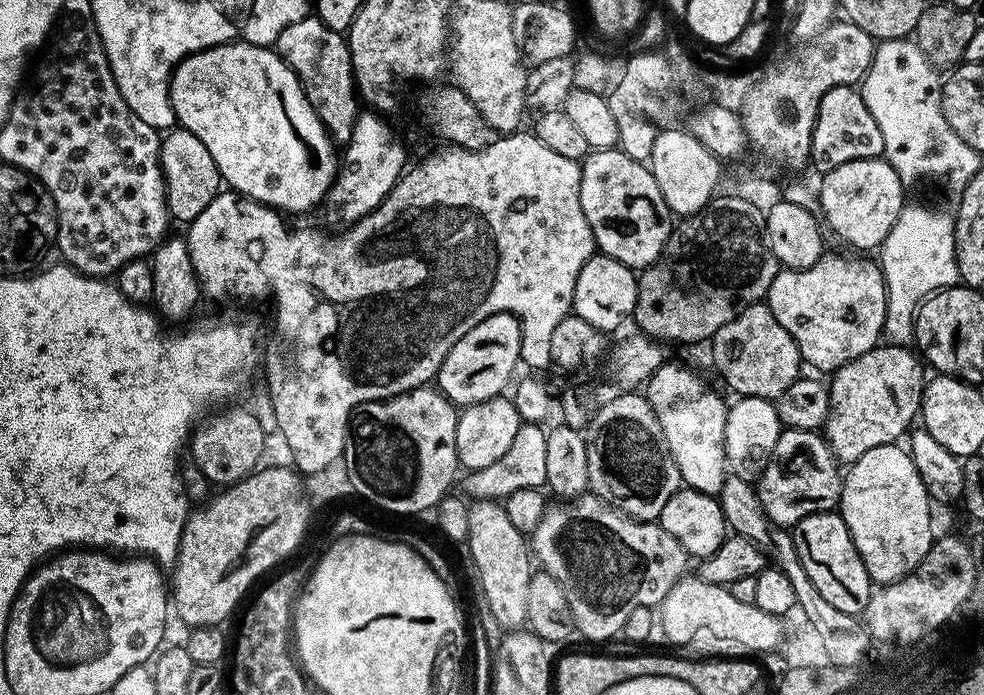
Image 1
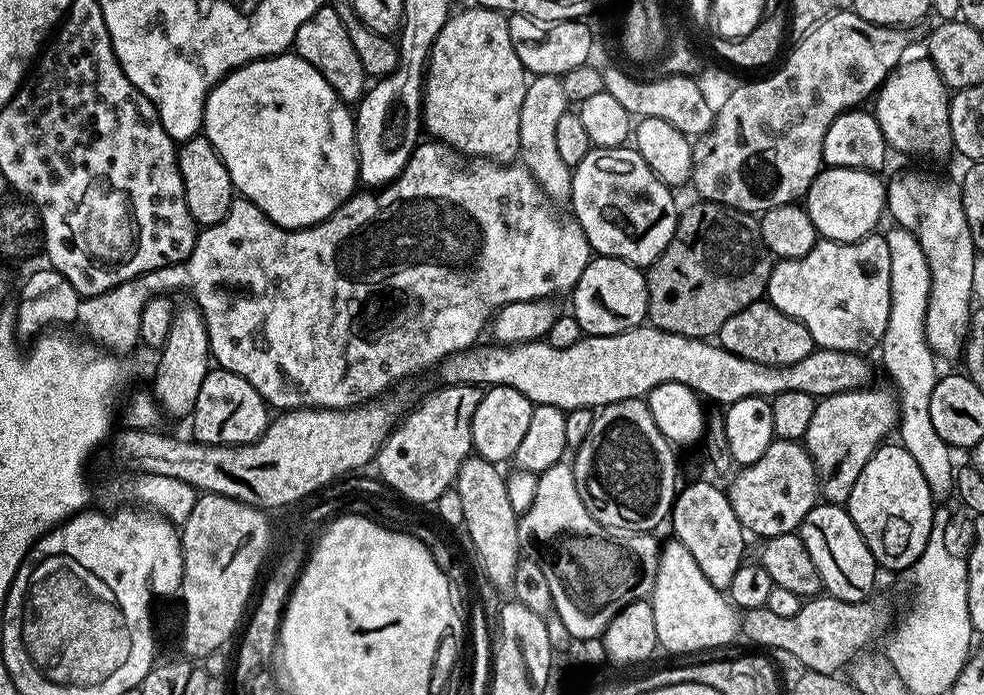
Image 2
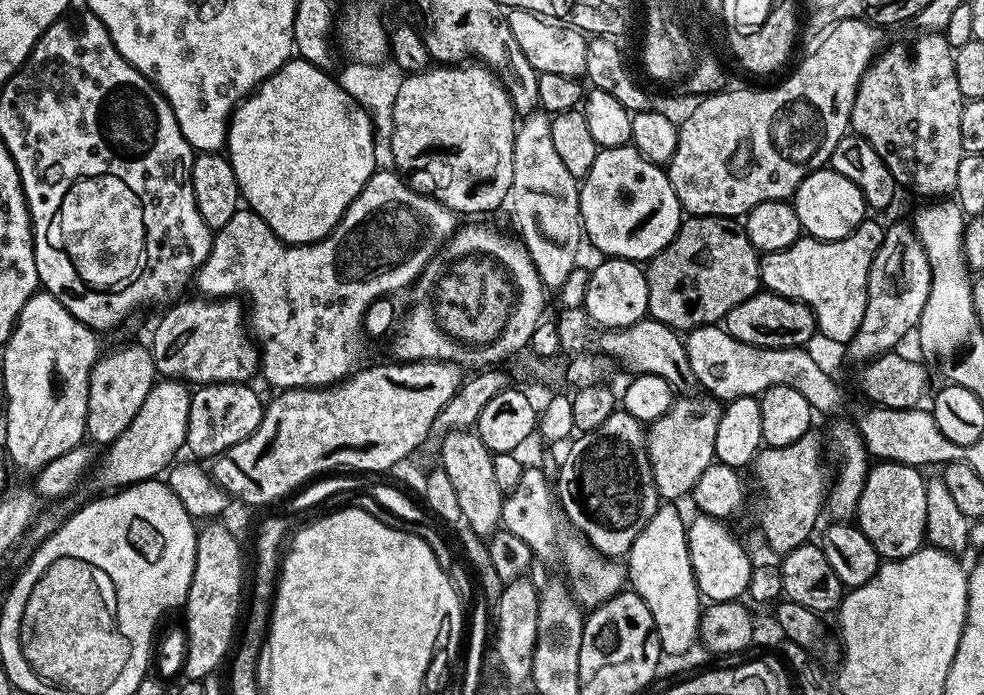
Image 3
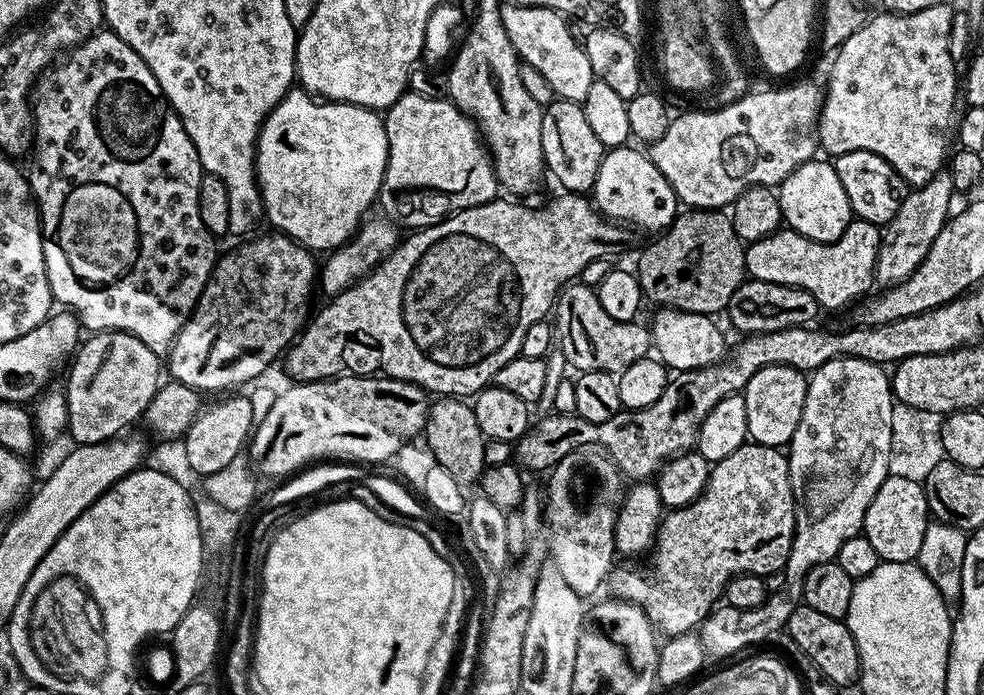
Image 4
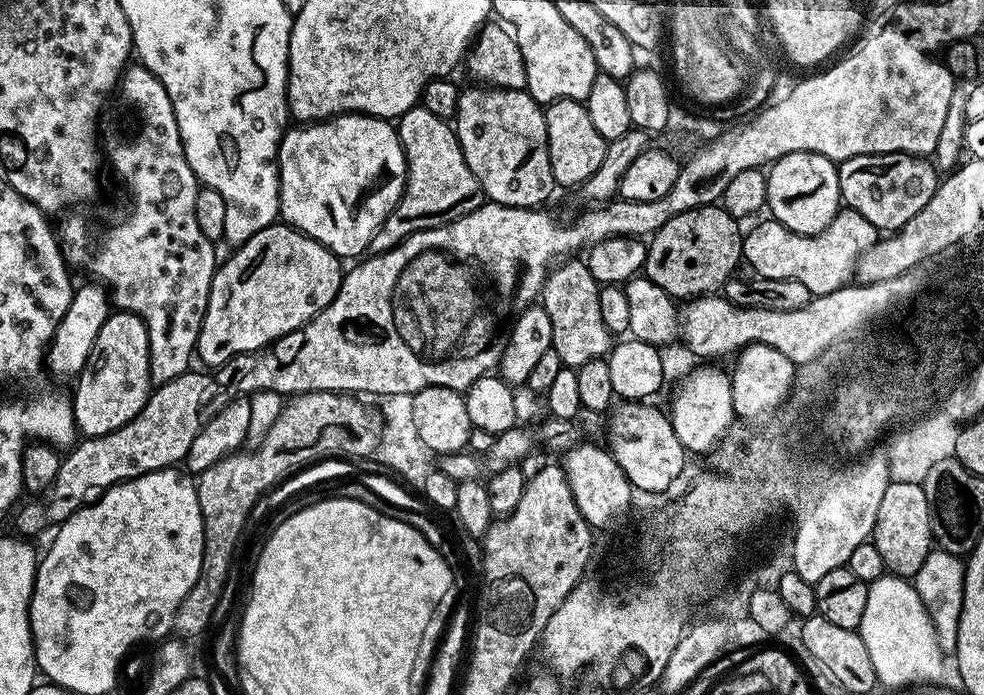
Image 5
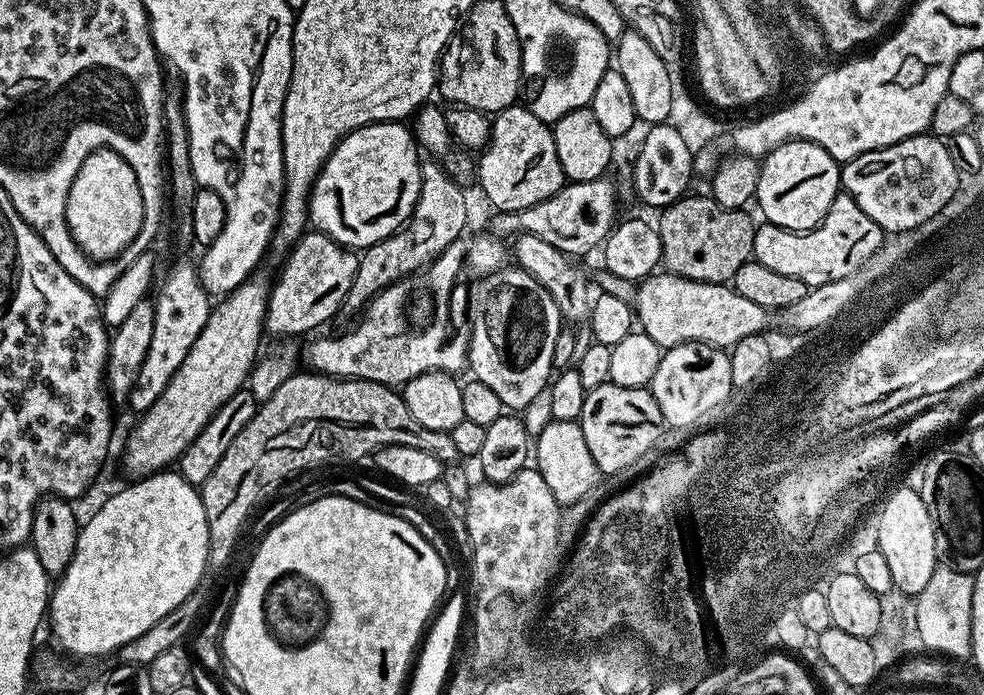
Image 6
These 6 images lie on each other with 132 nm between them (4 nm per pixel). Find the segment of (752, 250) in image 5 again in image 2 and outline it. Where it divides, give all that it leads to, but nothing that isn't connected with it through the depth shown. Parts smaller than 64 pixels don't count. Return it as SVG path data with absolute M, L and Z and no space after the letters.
M873 234L864 236L860 240L855 240L847 244L846 242L838 242L837 240L817 239L816 245L810 250L810 254L806 254L797 260L777 259L772 265L772 273L768 279L768 290L766 299L768 303L773 304L778 310L782 310L782 314L786 314L790 318L794 318L798 322L802 322L806 326L806 330L810 330L810 338L816 348L829 348L830 350L842 350L843 352L867 353L867 348L875 349L881 338L884 337L884 331L888 325L890 318L890 246L887 239L883 235Z

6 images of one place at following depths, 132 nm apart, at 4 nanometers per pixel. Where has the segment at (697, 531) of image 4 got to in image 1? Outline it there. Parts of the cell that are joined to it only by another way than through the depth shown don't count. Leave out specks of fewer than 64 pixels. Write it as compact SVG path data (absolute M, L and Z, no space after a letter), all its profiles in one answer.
M874 347L846 362L835 369L836 377L830 380L832 409L828 411L826 439L837 461L848 466L862 458L866 450L874 450L874 446L897 443L899 436L913 427L912 419L920 416L926 383L925 361L915 351L912 353L911 347L884 347Z

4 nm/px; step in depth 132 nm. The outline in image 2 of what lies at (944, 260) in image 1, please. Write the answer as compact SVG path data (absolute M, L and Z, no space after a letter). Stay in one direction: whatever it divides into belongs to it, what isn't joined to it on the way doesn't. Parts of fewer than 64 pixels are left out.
M892 226L886 232L890 246L890 318L878 345L878 353L884 359L884 368L893 380L894 391L900 402L900 422L898 425L898 443L906 449L910 458L918 462L918 470L922 470L922 478L926 478L926 486L930 486L933 497L940 498L954 488L953 449L945 442L938 430L934 430L934 422L930 422L930 394L934 394L934 386L938 379L936 363L938 357L926 342L926 306L930 298L930 266L926 262L926 254L922 254L922 246L918 246L918 238L910 234L910 230Z

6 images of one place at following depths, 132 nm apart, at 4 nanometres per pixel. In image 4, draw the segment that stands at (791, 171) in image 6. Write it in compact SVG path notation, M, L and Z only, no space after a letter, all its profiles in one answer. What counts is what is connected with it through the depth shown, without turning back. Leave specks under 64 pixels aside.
M813 158L807 160L802 166L795 168L794 171L779 184L778 195L780 197L780 209L784 215L783 223L787 225L791 231L802 234L814 242L832 244L838 238L842 238L846 226L854 219L854 213L850 202L846 198L846 190L842 190L842 178L838 178L835 163L829 162L827 159L824 159L825 161L820 159L821 158Z

